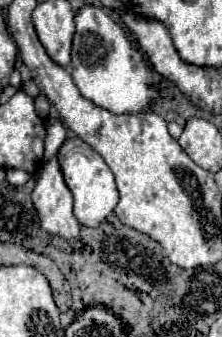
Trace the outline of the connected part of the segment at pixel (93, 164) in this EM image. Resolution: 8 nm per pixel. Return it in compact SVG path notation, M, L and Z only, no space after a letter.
M79 137L65 139L65 143L59 147L57 159L59 159L63 179L65 179L67 187L69 187L69 191L73 193L73 201L75 201L73 203L73 213L75 213L79 225L85 225L85 227L101 225L101 221L105 221L105 217L113 213L113 209L115 209L115 205L119 201L117 185L115 185L111 169L107 167L103 157L97 151L93 151Z

